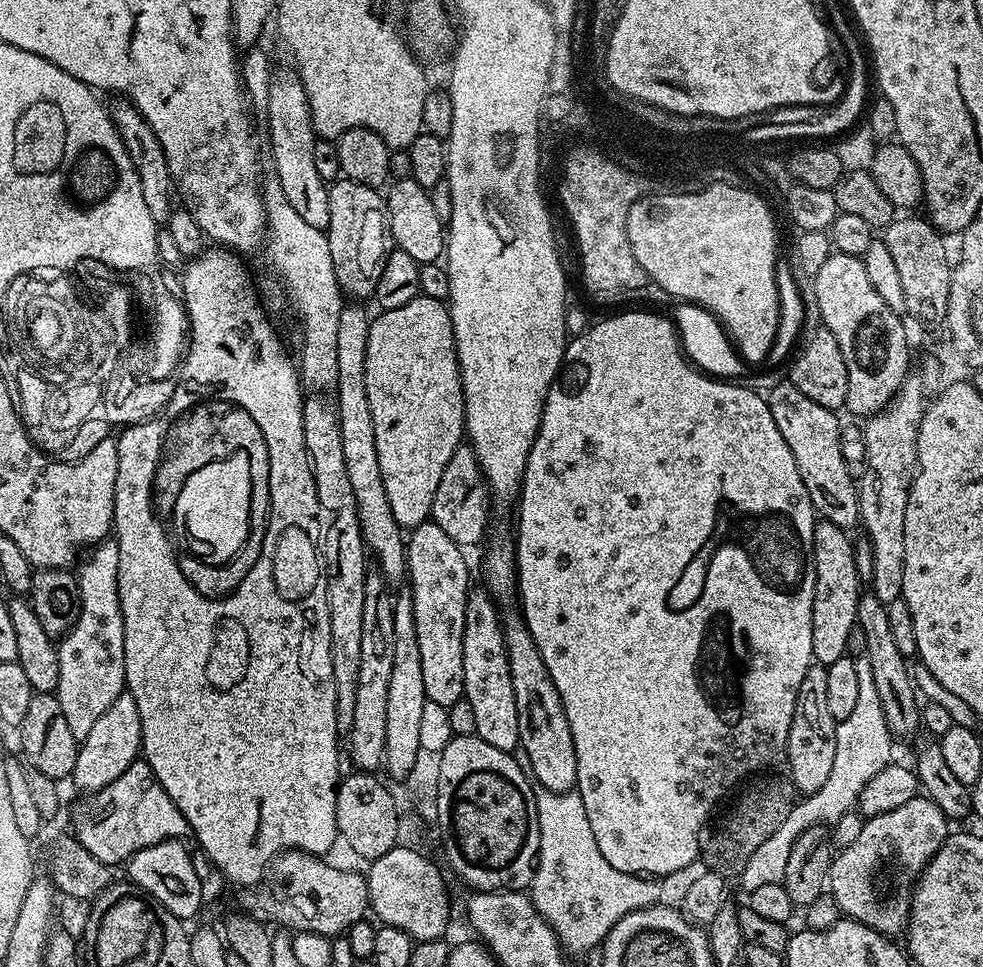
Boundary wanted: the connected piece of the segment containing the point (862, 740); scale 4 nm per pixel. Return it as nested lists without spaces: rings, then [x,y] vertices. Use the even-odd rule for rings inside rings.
[[[866,658],[857,659],[856,665],[858,666],[858,699],[854,711],[845,720],[837,723],[834,766],[830,766],[830,774],[826,777],[826,783],[817,792],[809,793],[803,798],[797,799],[792,811],[786,817],[786,822],[747,859],[746,866],[743,867],[738,877],[738,883],[744,887],[745,893],[759,890],[762,886],[782,884],[786,875],[786,865],[789,864],[790,850],[793,849],[798,836],[803,831],[809,830],[810,827],[834,825],[838,822],[838,818],[842,818],[842,814],[853,811],[857,807],[866,782],[870,782],[870,778],[874,778],[874,774],[878,774],[878,770],[882,770],[886,765],[893,763],[892,743],[894,743],[894,737],[891,730],[886,726],[886,714],[882,714],[882,702],[878,698],[877,688],[874,687],[874,673],[870,671],[870,662]]]

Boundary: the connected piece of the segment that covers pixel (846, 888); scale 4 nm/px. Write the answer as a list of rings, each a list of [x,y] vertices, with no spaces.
[[[923,794],[910,798],[898,810],[886,810],[886,814],[878,814],[865,819],[862,834],[850,842],[850,846],[839,849],[833,855],[831,868],[828,871],[827,887],[836,899],[841,913],[849,920],[857,920],[889,938],[900,938],[908,927],[908,915],[912,909],[912,890],[916,877],[927,866],[930,858],[942,846],[942,842],[950,834],[950,820],[934,806],[934,802]]]

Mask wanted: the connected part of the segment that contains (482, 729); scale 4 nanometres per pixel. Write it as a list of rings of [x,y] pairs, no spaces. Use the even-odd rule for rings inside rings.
[[[473,591],[466,602],[466,630],[462,634],[462,667],[466,673],[464,683],[464,699],[470,702],[474,709],[474,726],[478,738],[482,742],[490,742],[490,746],[503,752],[515,753],[520,747],[518,738],[518,706],[514,702],[514,686],[510,678],[510,662],[508,651],[504,645],[501,613],[496,613],[497,601],[488,595],[487,591]]]

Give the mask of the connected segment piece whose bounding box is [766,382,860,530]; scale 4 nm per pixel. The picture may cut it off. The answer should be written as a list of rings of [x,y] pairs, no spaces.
[[[791,382],[776,384],[766,399],[770,406],[770,414],[774,414],[774,423],[782,438],[786,438],[786,446],[790,446],[790,454],[794,454],[794,462],[798,466],[798,474],[806,494],[810,494],[810,503],[816,509],[821,520],[834,522],[834,526],[852,530],[860,524],[860,494],[854,472],[848,469],[848,460],[844,457],[844,444],[840,441],[840,420],[833,409],[818,406],[811,398],[806,398],[798,386]]]

